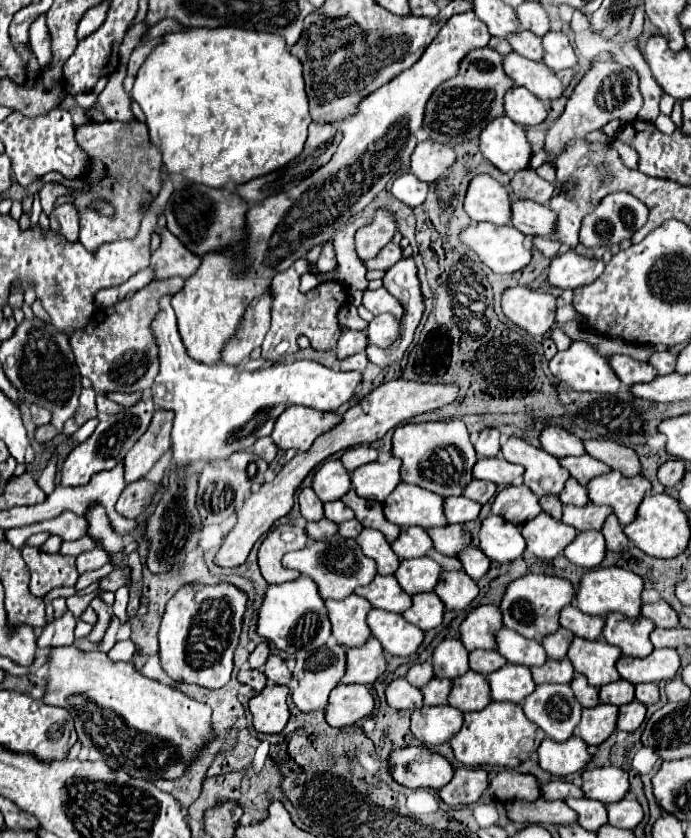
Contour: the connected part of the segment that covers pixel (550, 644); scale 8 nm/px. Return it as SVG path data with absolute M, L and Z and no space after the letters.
M558 628L554 634L550 636L544 636L542 638L542 646L548 654L548 658L554 658L554 660L560 660L566 656L568 648L570 648L570 642L572 642L574 634L570 630L564 630L564 628Z

